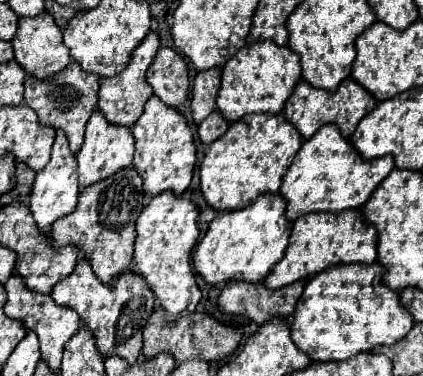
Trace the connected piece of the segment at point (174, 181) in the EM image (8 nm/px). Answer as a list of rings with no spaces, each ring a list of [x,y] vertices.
[[[151,97],[139,121],[131,127],[131,133],[135,139],[133,167],[143,177],[143,193],[153,197],[163,191],[173,191],[179,197],[189,187],[195,167],[195,145],[185,117],[179,111],[159,103],[157,97]]]

